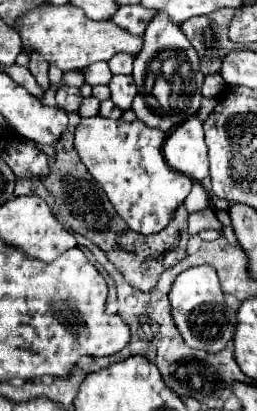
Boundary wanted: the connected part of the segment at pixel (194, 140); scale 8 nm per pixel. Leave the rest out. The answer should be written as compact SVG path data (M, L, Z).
M179 125L177 129L173 129L165 141L163 151L167 163L187 177L201 181L209 175L209 161L201 125Z

